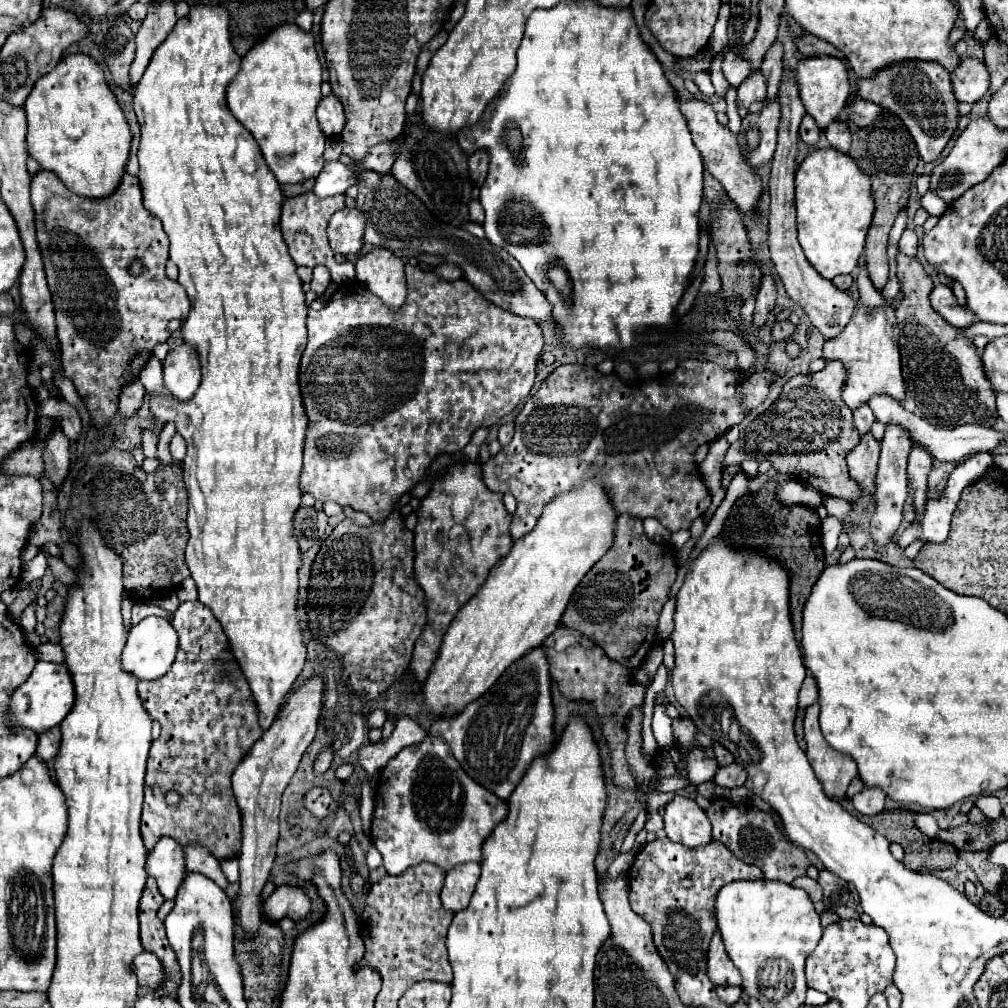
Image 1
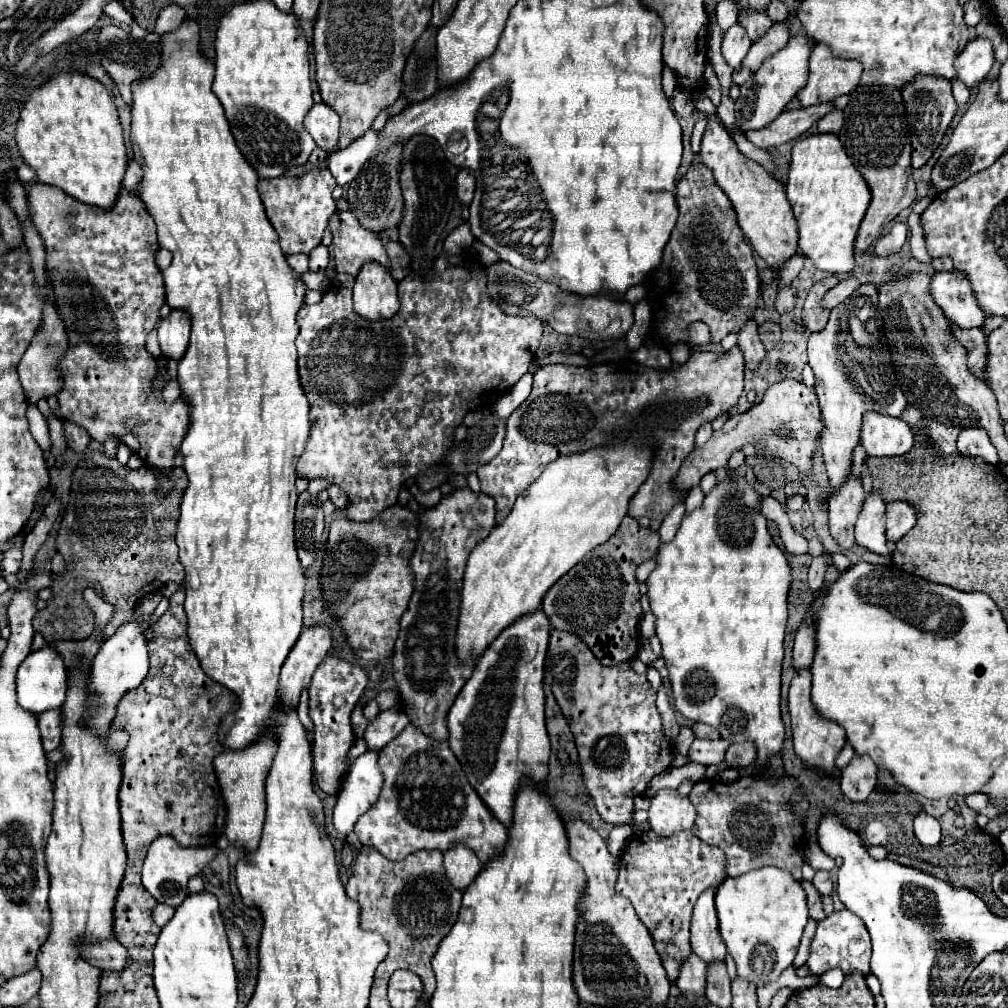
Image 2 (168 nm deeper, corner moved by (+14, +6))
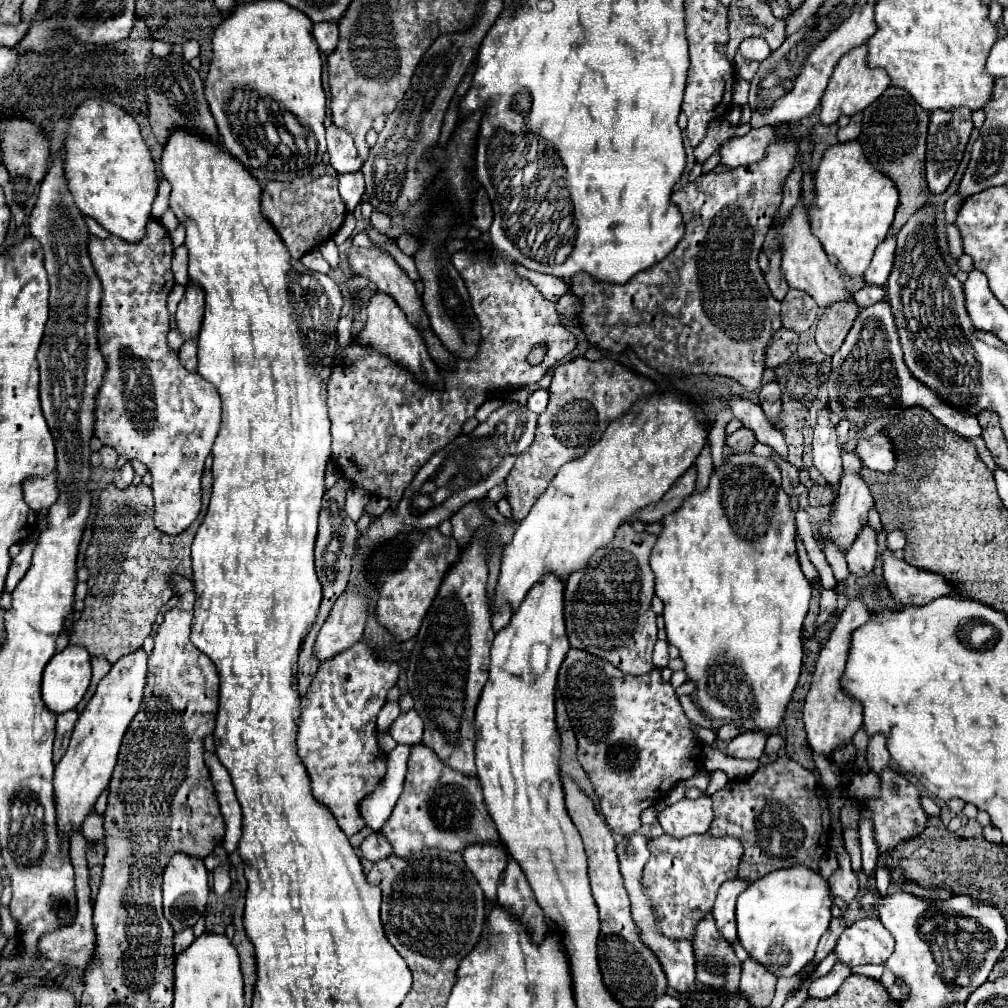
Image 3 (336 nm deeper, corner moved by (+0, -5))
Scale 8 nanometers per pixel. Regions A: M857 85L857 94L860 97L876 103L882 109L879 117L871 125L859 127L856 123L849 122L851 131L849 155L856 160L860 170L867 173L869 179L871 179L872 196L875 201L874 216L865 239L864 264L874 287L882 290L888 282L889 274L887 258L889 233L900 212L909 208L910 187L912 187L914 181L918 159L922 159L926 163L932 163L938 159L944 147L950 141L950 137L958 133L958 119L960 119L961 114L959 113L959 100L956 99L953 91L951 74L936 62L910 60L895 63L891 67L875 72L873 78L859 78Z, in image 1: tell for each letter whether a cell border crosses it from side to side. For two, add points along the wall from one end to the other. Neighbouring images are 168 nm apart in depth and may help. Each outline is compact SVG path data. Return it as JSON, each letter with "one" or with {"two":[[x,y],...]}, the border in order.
{"A":{"two":[[882,109],[887,108],[903,122],[921,158]]}}

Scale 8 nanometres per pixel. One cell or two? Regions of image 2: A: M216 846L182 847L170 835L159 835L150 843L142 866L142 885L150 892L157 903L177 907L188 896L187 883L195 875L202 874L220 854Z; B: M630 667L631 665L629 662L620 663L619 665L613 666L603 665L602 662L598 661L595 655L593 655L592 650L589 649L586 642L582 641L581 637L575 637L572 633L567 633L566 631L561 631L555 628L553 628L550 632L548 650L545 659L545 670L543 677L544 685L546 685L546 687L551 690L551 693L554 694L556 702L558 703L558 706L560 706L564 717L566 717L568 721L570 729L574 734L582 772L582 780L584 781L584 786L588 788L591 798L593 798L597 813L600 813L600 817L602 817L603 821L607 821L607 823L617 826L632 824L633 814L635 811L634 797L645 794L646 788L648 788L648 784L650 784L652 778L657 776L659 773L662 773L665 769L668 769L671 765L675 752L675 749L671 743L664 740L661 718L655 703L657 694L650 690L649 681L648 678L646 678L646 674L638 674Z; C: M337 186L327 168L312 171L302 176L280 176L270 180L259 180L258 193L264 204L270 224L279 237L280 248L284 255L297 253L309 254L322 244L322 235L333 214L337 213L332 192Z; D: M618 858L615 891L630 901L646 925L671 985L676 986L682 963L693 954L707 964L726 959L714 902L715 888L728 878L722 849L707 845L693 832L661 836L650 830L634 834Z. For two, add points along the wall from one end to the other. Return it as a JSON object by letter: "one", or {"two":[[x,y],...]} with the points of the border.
{"A":"one","B":"one","C":"one","D":{"two":[[714,889],[708,888],[693,905],[689,929],[690,945],[693,953]]}}

